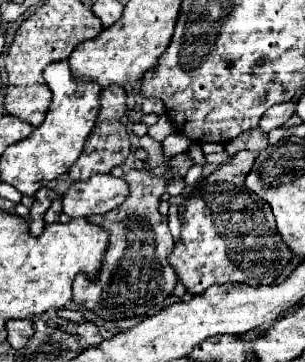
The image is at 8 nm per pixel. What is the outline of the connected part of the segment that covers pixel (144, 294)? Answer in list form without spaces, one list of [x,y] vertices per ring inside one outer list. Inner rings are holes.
[[[148,134],[140,138],[140,146],[148,152],[148,168],[154,168],[164,162],[168,162],[172,168],[160,178],[150,176],[146,170],[130,170],[128,174],[124,174],[130,196],[126,196],[126,200],[116,210],[110,210],[102,216],[86,218],[90,224],[96,224],[108,232],[108,246],[102,268],[98,270],[98,276],[94,280],[74,280],[74,304],[112,322],[142,316],[148,310],[160,306],[172,294],[178,282],[174,268],[168,264],[168,254],[174,248],[174,238],[168,230],[168,220],[158,212],[158,204],[160,196],[166,192],[166,178],[172,174],[184,176],[194,162],[186,152],[164,158],[162,144]]]

